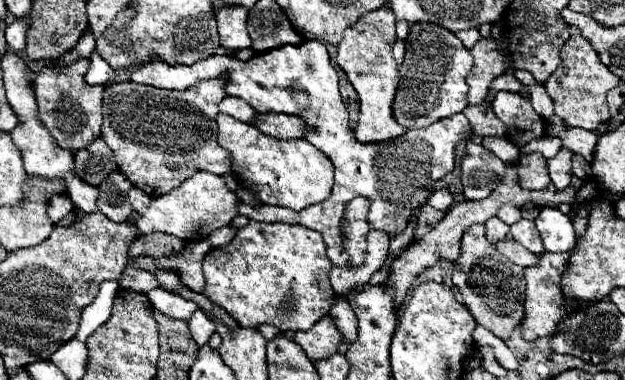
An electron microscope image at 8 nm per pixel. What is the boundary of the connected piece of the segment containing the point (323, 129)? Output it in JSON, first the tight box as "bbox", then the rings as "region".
{"bbox":[132,41,474,267],"region":[[[304,41],[302,45],[282,45],[278,49],[258,53],[248,61],[240,61],[228,55],[212,55],[210,59],[204,59],[202,63],[190,67],[166,67],[166,63],[152,59],[152,63],[134,67],[132,81],[160,89],[188,89],[198,81],[218,79],[224,75],[226,75],[224,91],[228,95],[248,101],[258,113],[288,113],[306,119],[308,135],[304,139],[310,141],[320,151],[324,151],[336,167],[332,195],[322,203],[294,211],[265,204],[248,205],[240,201],[238,213],[252,221],[294,223],[318,231],[328,245],[330,261],[338,267],[344,267],[348,263],[348,255],[342,249],[340,219],[350,199],[354,199],[356,195],[370,197],[372,199],[372,207],[368,213],[370,227],[384,229],[392,237],[398,231],[402,231],[410,221],[410,217],[416,213],[416,209],[424,205],[432,185],[454,169],[456,147],[474,137],[474,131],[466,115],[458,113],[426,129],[410,129],[398,139],[374,145],[358,143],[354,139],[354,131],[348,125],[348,111],[344,109],[338,91],[336,69],[330,65],[326,47],[318,41]]]}

